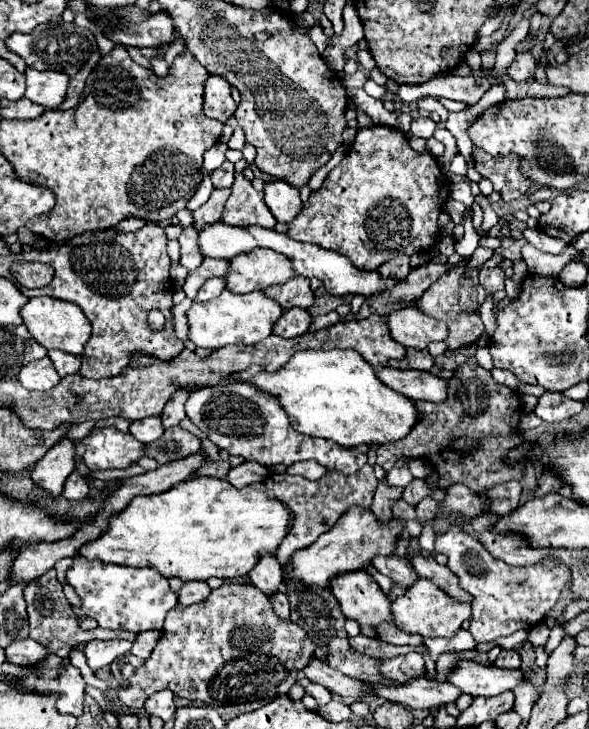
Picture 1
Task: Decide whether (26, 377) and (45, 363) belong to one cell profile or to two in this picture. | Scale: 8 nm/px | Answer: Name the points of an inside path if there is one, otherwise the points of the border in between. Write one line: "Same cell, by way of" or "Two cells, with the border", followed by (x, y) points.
Same cell, by way of (38, 368)

